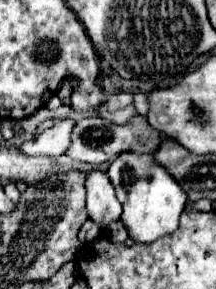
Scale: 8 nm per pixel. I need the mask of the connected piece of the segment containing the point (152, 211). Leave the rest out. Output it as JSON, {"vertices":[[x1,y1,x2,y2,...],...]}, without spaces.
{"vertices":[[121,154,111,162,107,174,115,186,117,200,123,206,121,222,135,242,151,244,157,238,177,230,179,216,187,204,187,196,171,178,171,174,153,162,153,154]]}

